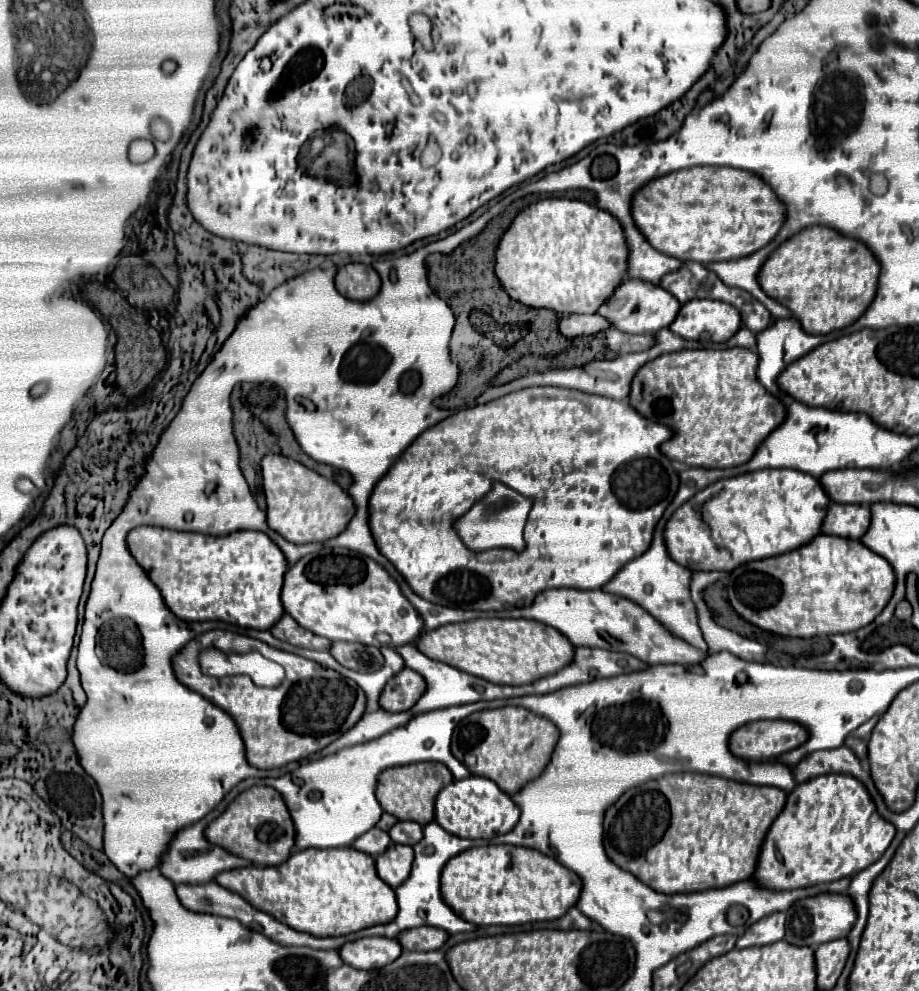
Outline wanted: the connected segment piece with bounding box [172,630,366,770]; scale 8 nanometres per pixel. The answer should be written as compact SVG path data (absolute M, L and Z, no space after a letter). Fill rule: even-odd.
M210 630L190 640L184 650L176 652L172 658L172 668L176 678L190 690L202 694L212 704L222 708L236 722L240 736L244 740L246 760L262 770L282 768L288 762L296 762L314 754L350 730L364 714L366 698L364 692L352 682L342 678L338 672L322 668L320 664L306 660L302 656L270 648L264 642L254 638L234 634L228 630ZM216 646L232 652L256 650L262 656L278 662L286 676L276 688L260 688L252 684L246 674L236 674L230 678L212 678L200 672L198 668L198 648Z

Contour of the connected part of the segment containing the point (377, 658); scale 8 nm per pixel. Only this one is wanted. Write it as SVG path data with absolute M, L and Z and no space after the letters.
M334 642L330 654L344 666L356 672L376 672L382 668L382 654L376 646L364 646L354 642Z

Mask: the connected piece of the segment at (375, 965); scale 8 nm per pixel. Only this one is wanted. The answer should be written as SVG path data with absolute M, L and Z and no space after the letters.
M372 936L372 938L358 938L342 944L338 948L338 954L342 962L348 966L354 966L360 970L378 970L394 962L402 954L402 948L396 940Z

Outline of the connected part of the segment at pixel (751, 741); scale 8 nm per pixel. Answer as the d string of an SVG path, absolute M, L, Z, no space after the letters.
M760 720L740 726L730 734L730 752L748 762L766 762L798 748L808 740L808 732L796 722Z

